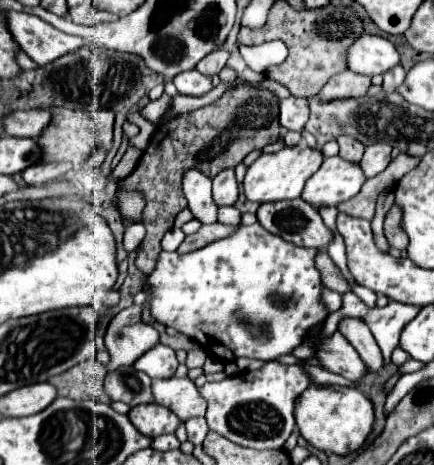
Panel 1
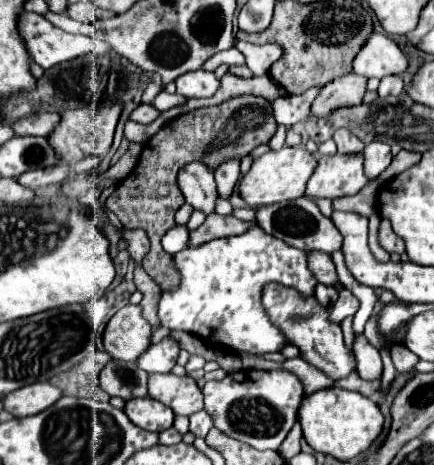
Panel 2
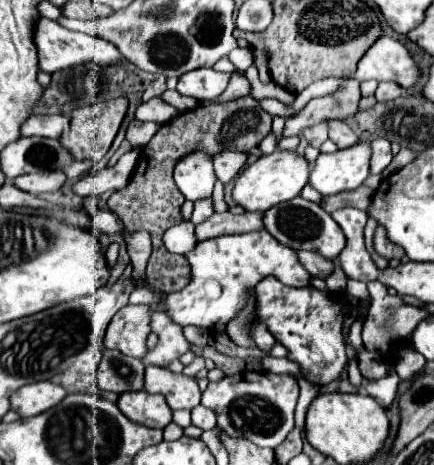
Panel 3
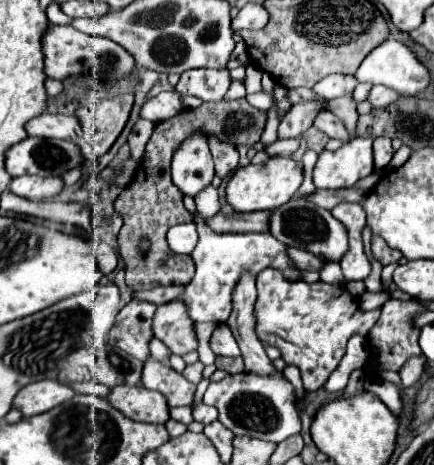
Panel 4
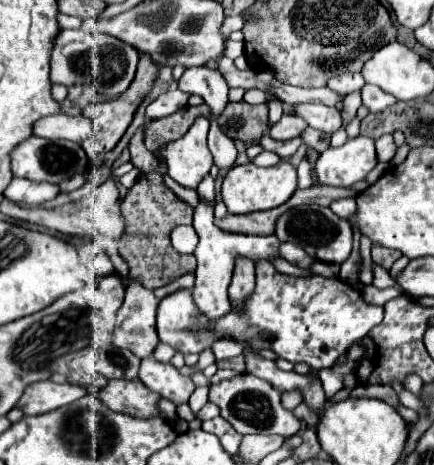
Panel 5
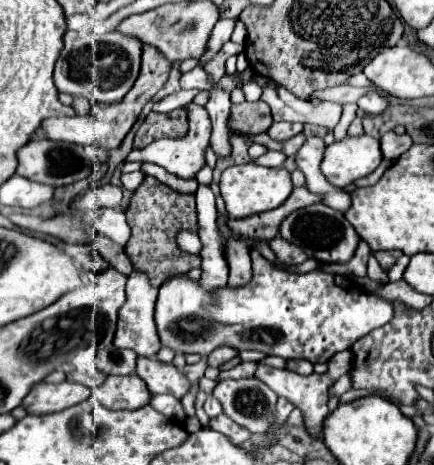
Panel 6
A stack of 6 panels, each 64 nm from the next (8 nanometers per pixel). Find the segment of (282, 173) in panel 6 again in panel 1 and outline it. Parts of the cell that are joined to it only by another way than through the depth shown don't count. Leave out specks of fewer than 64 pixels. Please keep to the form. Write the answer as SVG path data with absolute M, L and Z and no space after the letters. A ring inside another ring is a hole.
M304 144L286 146L274 154L262 154L248 170L244 178L244 194L254 202L276 202L288 198L300 198L306 180L320 168L324 156L318 148L310 148Z

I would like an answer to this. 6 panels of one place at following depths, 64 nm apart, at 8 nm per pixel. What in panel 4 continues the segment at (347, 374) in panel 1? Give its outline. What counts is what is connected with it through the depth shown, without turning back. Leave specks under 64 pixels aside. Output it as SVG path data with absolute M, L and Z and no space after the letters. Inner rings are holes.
M272 268L262 270L256 276L256 288L256 334L264 346L280 348L282 358L300 368L308 392L316 392L326 384L346 354L346 340L354 332L366 336L380 316L380 310L362 312L344 286L332 286L326 282L306 284L302 280L288 282Z

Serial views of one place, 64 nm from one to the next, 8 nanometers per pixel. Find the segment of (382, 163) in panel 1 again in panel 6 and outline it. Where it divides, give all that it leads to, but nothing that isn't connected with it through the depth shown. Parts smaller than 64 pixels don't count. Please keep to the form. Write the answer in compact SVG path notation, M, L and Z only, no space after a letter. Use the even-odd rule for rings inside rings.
M386 132L380 138L380 150L382 150L382 158L384 160L394 160L394 158L402 156L410 146L412 146L412 140L410 140L408 134L398 136L394 132Z

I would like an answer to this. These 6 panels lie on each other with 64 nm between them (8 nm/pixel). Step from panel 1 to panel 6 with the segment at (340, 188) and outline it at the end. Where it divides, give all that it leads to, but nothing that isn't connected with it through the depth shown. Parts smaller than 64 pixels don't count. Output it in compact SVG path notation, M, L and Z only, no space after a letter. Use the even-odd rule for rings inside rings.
M362 134L362 136L356 136L356 138L346 136L342 142L334 142L334 144L330 144L326 148L322 164L320 164L320 170L322 170L322 174L326 176L326 180L332 186L346 188L354 180L364 178L370 172L374 172L380 162L382 162L382 152L380 152L380 142L376 138L372 138L368 134Z

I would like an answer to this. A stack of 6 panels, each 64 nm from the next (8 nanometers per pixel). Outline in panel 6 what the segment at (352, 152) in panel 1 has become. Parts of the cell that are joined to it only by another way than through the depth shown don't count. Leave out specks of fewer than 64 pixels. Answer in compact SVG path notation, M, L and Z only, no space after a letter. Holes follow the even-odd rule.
M282 86L264 88L262 100L272 108L272 116L276 122L278 120L302 122L302 124L314 124L334 130L342 114L342 106L336 102L320 102L320 104L304 102Z

